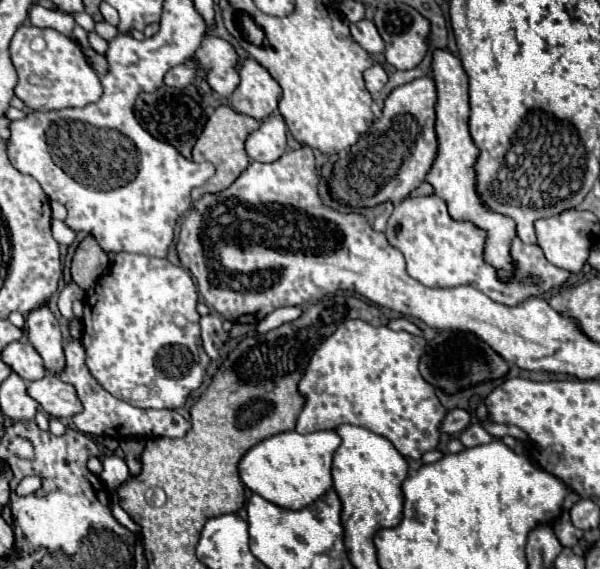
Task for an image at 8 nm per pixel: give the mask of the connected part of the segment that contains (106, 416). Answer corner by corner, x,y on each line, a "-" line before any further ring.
69,342
65,346
65,358
67,366
61,374
61,380
75,386
77,396
83,404
83,412
73,416
73,422
77,430
91,436
111,436
111,438
127,438
127,436
139,436
139,438
157,438
157,436
169,436
169,438
181,438
185,436
189,422
175,410
141,410
135,408
115,396
111,396
107,390
103,390
97,380
89,374
85,366
85,348
79,342

